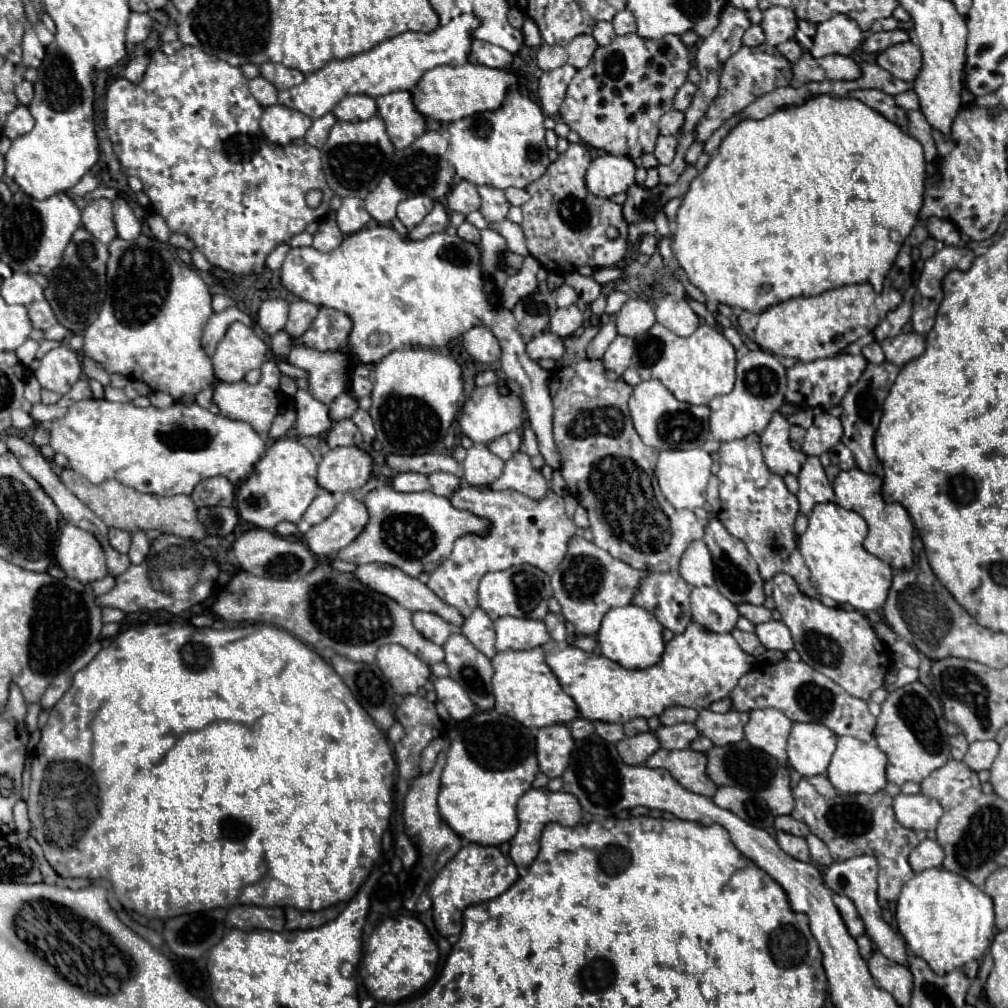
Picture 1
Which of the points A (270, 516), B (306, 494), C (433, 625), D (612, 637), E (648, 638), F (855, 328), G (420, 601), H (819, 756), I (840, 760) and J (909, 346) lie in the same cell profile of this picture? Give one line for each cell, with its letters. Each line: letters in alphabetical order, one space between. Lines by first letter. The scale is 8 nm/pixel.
A B
C
D E
F
G
H
I
J

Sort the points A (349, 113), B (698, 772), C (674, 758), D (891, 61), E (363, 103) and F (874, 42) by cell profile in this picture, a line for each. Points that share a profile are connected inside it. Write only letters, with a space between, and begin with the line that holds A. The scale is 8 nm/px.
A E
B C
D
F

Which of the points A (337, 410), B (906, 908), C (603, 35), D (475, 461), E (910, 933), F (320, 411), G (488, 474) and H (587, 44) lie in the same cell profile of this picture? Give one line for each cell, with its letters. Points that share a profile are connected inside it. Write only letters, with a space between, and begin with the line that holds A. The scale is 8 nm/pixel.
A
B E
C
D G
F
H

